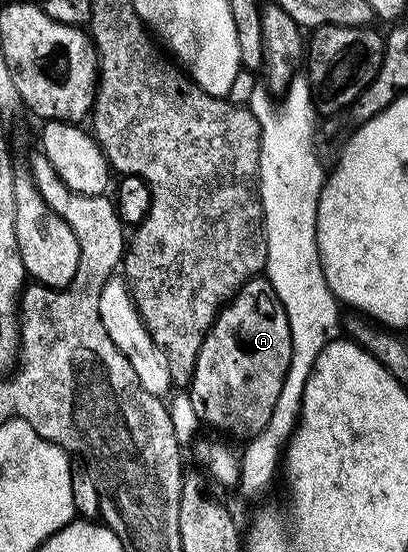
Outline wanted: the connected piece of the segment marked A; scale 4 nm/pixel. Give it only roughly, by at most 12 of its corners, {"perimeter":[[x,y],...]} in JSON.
{"perimeter":[[268,277],[217,311],[187,387],[194,416],[259,436],[292,355]]}

